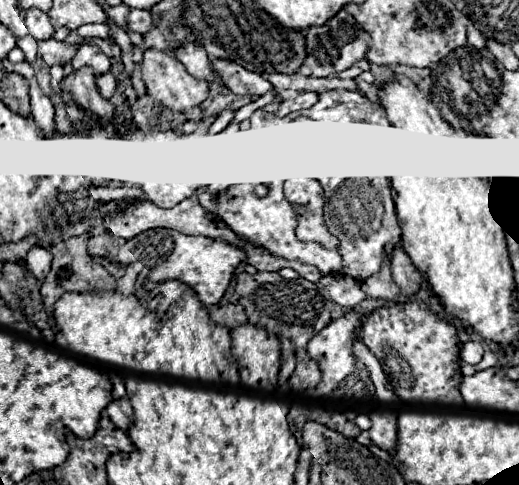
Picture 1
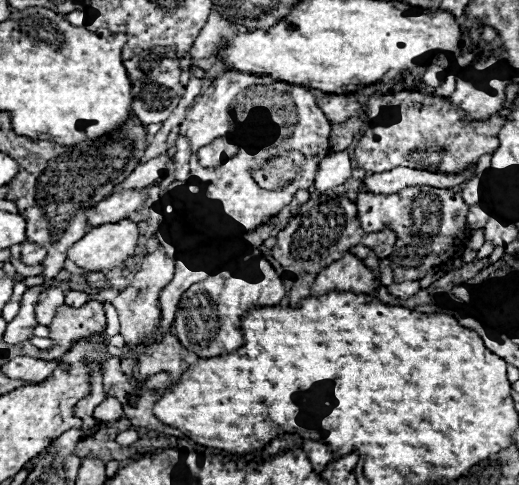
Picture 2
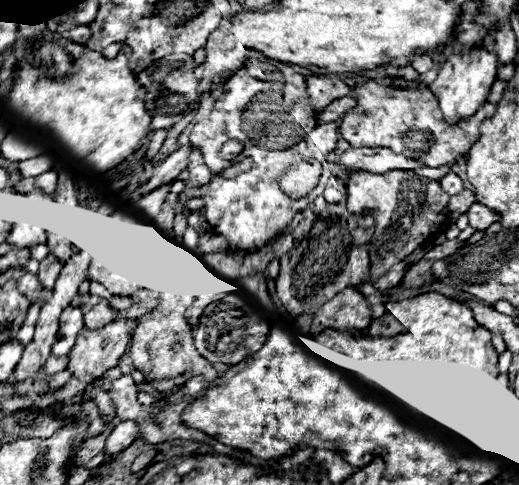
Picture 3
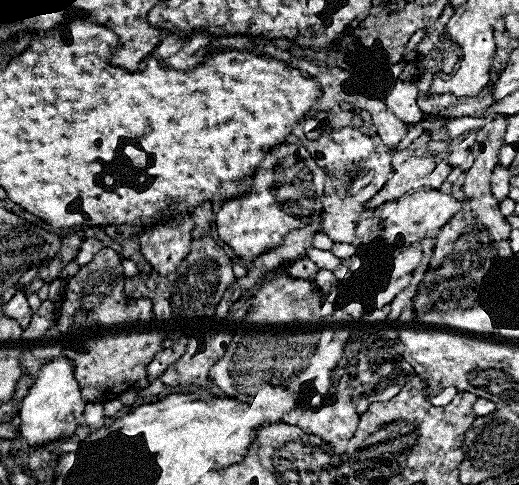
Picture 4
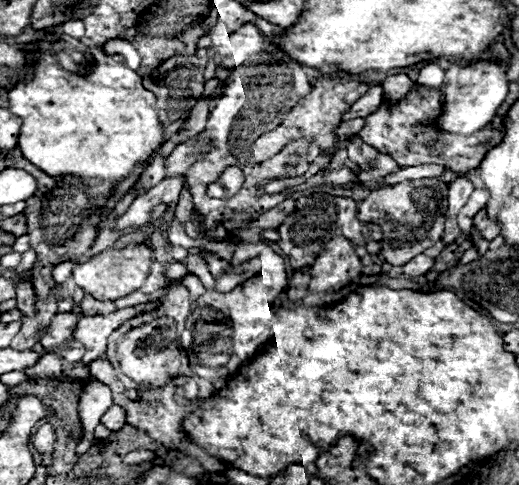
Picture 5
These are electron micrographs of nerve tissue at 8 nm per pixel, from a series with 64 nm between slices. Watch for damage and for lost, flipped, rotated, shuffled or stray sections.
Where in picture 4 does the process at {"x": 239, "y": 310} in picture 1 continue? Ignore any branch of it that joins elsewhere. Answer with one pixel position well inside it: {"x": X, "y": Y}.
{"x": 202, "y": 215}

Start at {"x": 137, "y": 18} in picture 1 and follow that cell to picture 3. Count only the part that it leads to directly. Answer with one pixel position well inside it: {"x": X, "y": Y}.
{"x": 50, "y": 270}

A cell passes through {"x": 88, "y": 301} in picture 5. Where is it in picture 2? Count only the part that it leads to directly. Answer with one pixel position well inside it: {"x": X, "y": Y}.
{"x": 76, "y": 299}

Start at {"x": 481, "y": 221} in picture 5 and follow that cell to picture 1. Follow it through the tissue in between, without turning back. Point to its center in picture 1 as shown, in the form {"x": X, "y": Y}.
{"x": 383, "y": 431}

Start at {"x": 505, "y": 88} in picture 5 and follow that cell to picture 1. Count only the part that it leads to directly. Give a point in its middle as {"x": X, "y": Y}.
{"x": 486, "y": 392}

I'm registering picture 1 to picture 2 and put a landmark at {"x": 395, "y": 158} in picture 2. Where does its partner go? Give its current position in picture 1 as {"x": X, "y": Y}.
{"x": 382, "y": 349}

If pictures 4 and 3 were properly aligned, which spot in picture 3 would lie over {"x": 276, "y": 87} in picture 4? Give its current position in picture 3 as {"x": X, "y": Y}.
{"x": 236, "y": 417}

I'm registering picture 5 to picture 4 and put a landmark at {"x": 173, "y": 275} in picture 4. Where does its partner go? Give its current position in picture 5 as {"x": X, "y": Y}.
{"x": 333, "y": 235}

